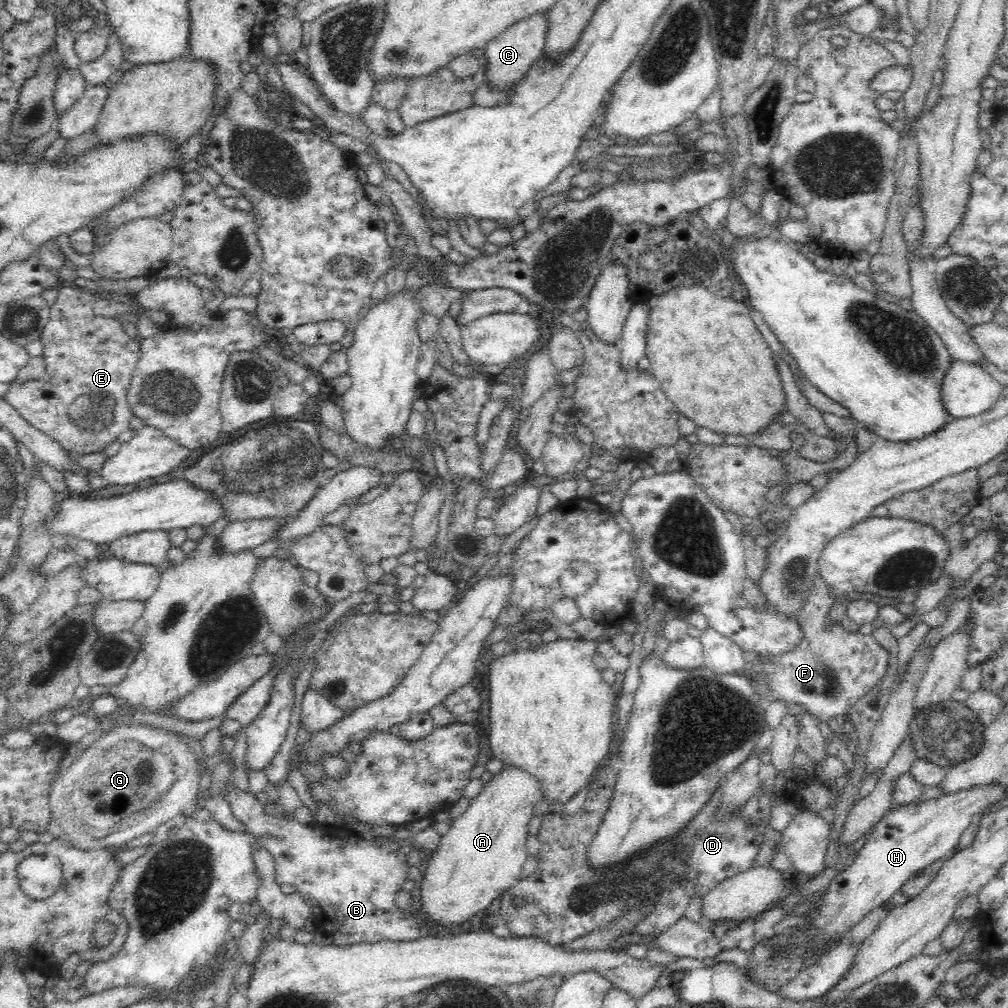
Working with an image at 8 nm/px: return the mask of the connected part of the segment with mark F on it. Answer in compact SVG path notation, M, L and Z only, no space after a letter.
M817 574L814 589L795 620L805 634L802 644L790 652L772 655L775 661L769 665L763 666L757 662L748 664L747 673L766 673L770 679L771 692L764 697L765 703L788 700L803 707L805 713L816 714L818 718L827 721L832 716L852 713L854 704L884 674L888 664L888 652L872 635L848 633L845 625L841 623L826 623L826 613L834 604L836 596L838 594Z

